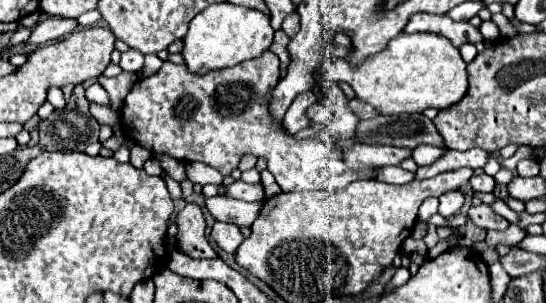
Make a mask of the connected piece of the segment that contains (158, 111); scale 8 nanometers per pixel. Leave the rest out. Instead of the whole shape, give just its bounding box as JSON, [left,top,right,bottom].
[121,50,375,192]

